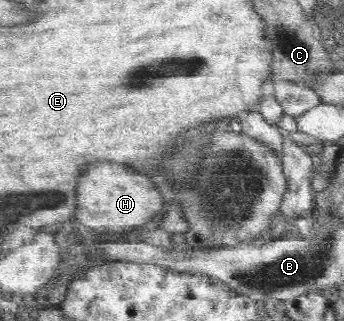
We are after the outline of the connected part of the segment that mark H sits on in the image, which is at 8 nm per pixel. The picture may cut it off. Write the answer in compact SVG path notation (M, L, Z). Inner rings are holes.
M102 162L84 174L84 182L80 182L80 198L76 198L76 202L80 204L75 212L75 223L91 235L96 235L100 230L104 233L132 230L140 224L154 222L154 216L162 210L162 196L150 184L150 180L142 174L136 174L136 170L128 166L116 166L114 162Z

